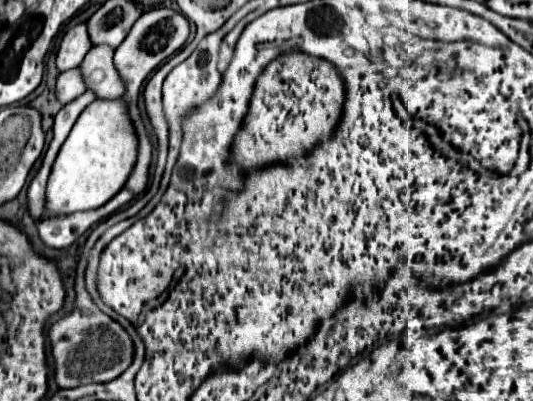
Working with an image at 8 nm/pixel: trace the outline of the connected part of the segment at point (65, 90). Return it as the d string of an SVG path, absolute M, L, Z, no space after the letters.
M74 68L74 70L68 70L68 72L62 72L58 76L58 82L56 82L56 98L60 104L68 104L72 100L76 100L80 94L84 94L86 88L84 88L84 82L82 82L82 76L80 76L80 70Z

